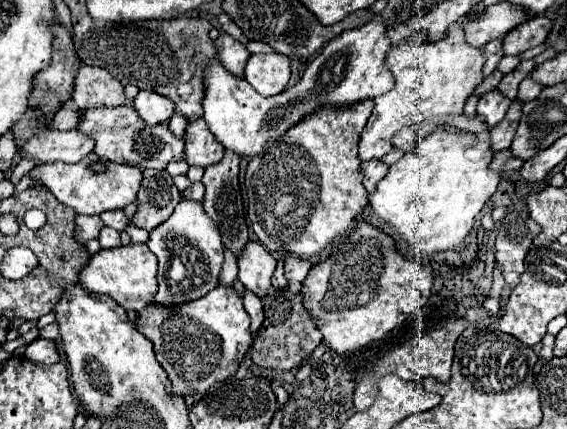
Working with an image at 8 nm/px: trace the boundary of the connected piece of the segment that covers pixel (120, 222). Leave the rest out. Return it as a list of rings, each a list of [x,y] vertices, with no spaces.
[[[123,209],[105,211],[105,213],[101,213],[101,219],[107,227],[113,227],[117,231],[125,231],[125,227],[127,227],[127,215],[123,213]]]

